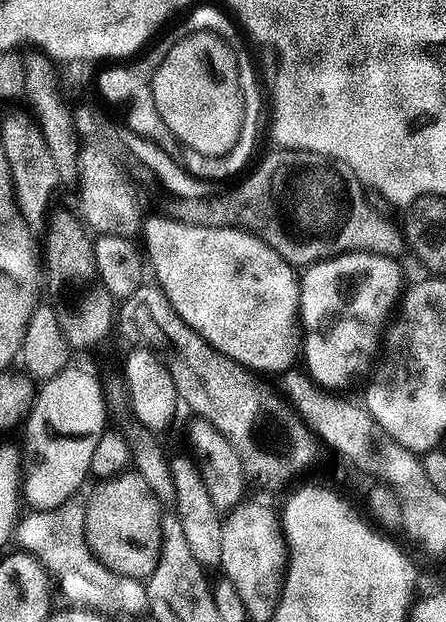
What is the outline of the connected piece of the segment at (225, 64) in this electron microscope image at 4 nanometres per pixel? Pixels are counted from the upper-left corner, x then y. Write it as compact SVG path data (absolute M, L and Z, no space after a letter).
M198 31L174 44L174 48L167 53L166 60L162 60L156 75L152 77L152 91L154 104L158 112L162 112L162 120L166 120L166 128L174 132L183 146L194 148L194 152L202 152L206 156L222 156L230 152L230 148L234 148L242 132L243 94L239 90L236 54L216 34Z

